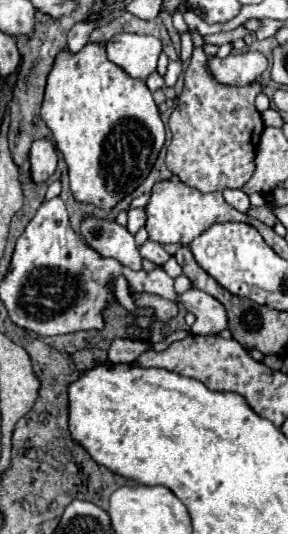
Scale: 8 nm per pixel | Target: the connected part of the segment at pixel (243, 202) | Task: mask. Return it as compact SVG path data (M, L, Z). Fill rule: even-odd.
M226 189L222 195L228 205L232 205L234 209L238 209L242 213L246 213L250 209L250 199L242 189Z

